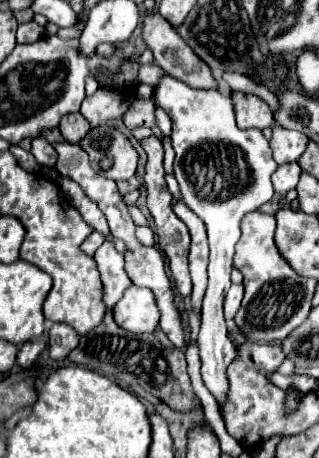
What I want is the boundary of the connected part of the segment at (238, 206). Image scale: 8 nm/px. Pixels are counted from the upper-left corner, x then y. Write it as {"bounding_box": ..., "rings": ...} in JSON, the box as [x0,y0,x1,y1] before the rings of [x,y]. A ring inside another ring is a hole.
{"bounding_box":[156,76,278,404],"rings":[[[164,76],[156,86],[156,102],[166,110],[172,120],[172,146],[176,150],[174,176],[180,184],[184,204],[202,218],[208,230],[210,264],[208,288],[202,300],[202,326],[198,334],[202,380],[214,394],[218,404],[224,404],[226,394],[226,368],[236,358],[236,348],[228,340],[228,328],[222,314],[222,302],[230,288],[230,270],[234,246],[240,240],[240,220],[246,212],[258,210],[266,204],[274,190],[270,176],[278,168],[272,150],[262,130],[240,130],[234,120],[232,98],[218,90],[196,90],[188,84]]]}

